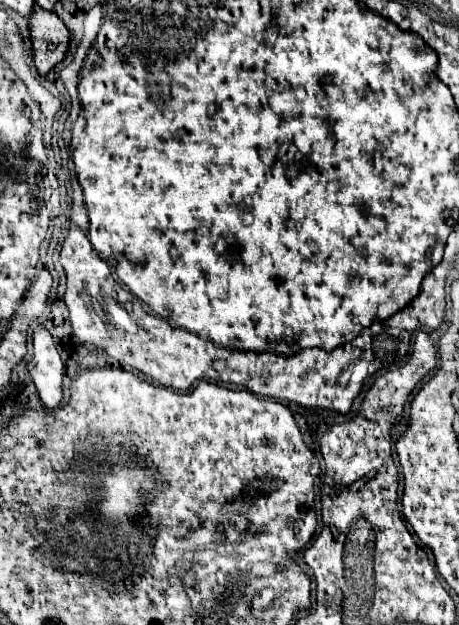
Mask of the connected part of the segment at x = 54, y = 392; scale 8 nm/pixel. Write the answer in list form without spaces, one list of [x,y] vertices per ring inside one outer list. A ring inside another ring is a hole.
[[[37,326],[33,332],[33,360],[29,362],[29,374],[37,386],[41,402],[47,410],[53,410],[61,402],[61,378],[63,362],[57,354],[51,332],[45,326]]]

